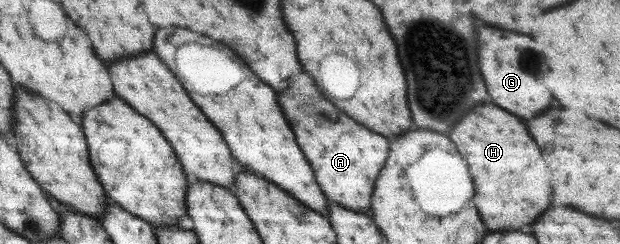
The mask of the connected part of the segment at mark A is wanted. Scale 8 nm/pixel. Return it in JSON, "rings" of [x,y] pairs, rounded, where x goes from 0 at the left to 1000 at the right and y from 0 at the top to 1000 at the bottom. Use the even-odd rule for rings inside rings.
{"rings":[[[489,287],[474,299],[468,324],[463,357],[456,357],[456,373],[447,373],[445,410],[469,520],[469,537],[476,545],[476,578],[484,602],[492,652],[498,660],[502,693],[518,779],[518,791],[526,807],[526,820],[534,836],[544,836],[547,848],[555,848],[563,865],[573,873],[585,873],[597,881],[597,820],[600,783],[603,779],[603,750],[611,717],[613,693],[618,684],[624,652],[624,594],[626,570],[623,557],[605,553],[598,537],[592,537],[590,520],[573,504],[569,488],[563,488],[553,455],[540,447],[524,393],[510,361],[506,332]],[[492,406],[502,414],[502,439],[492,430]]]}

